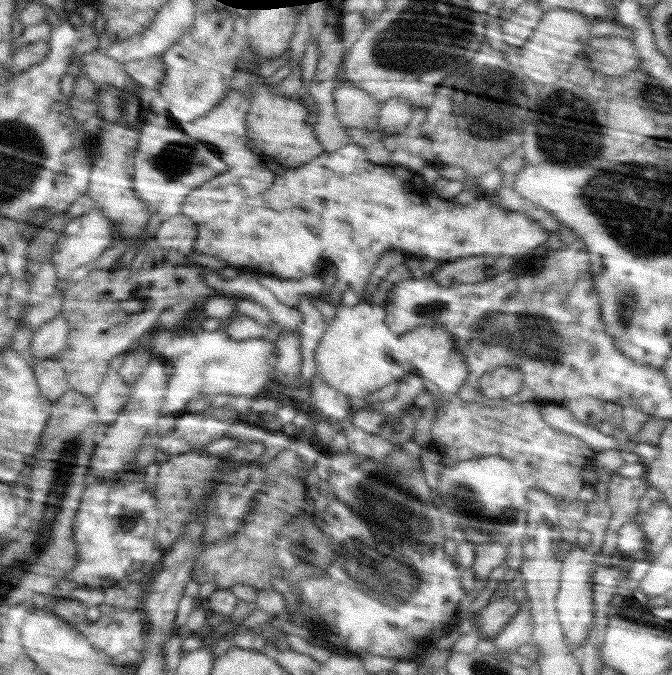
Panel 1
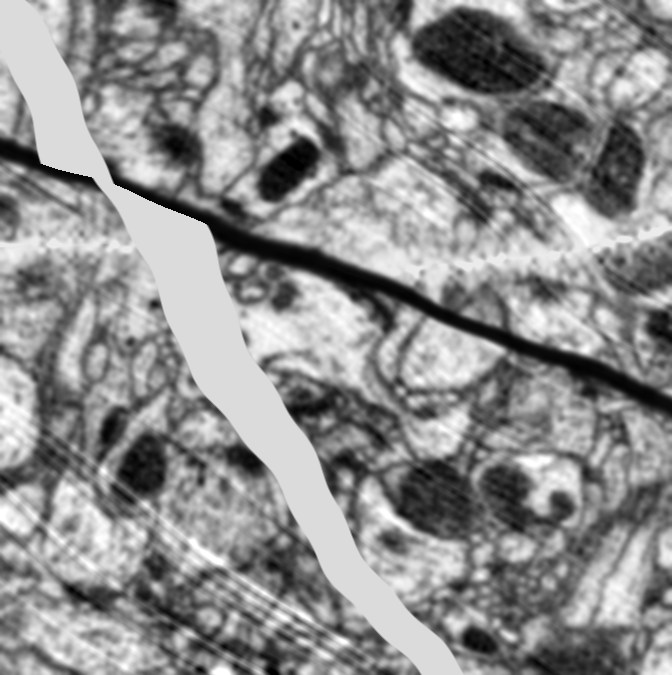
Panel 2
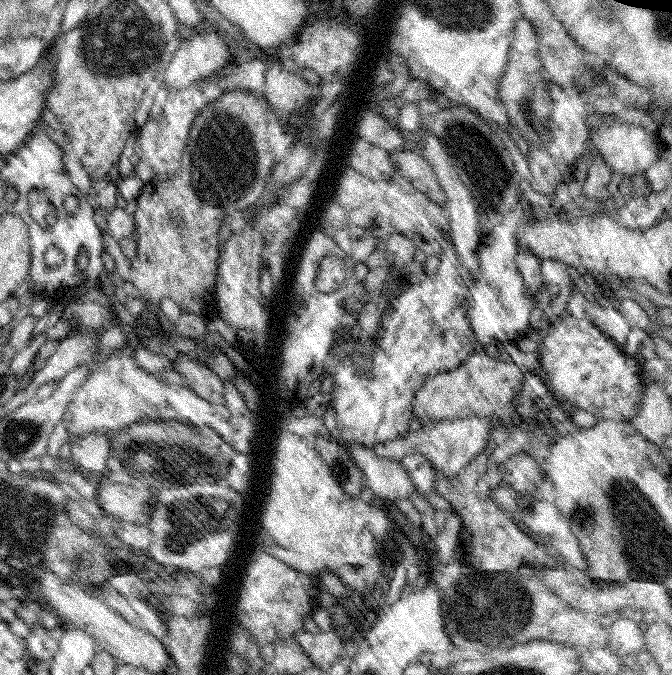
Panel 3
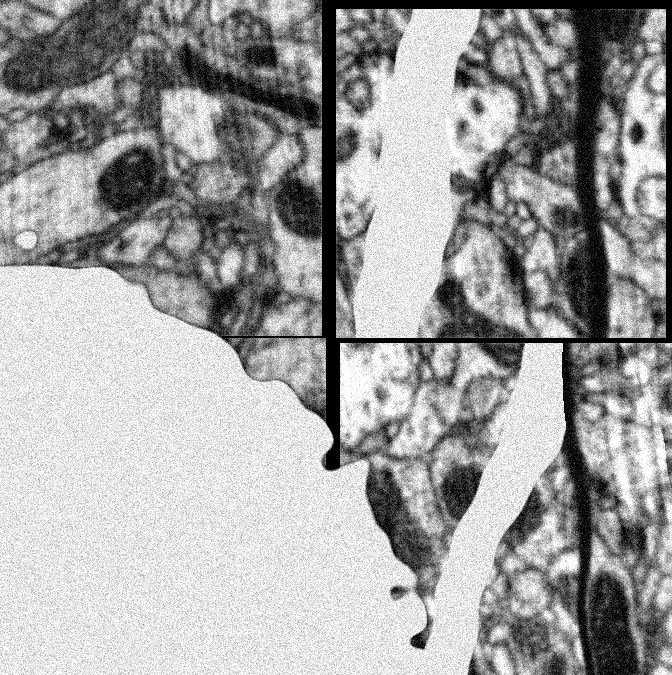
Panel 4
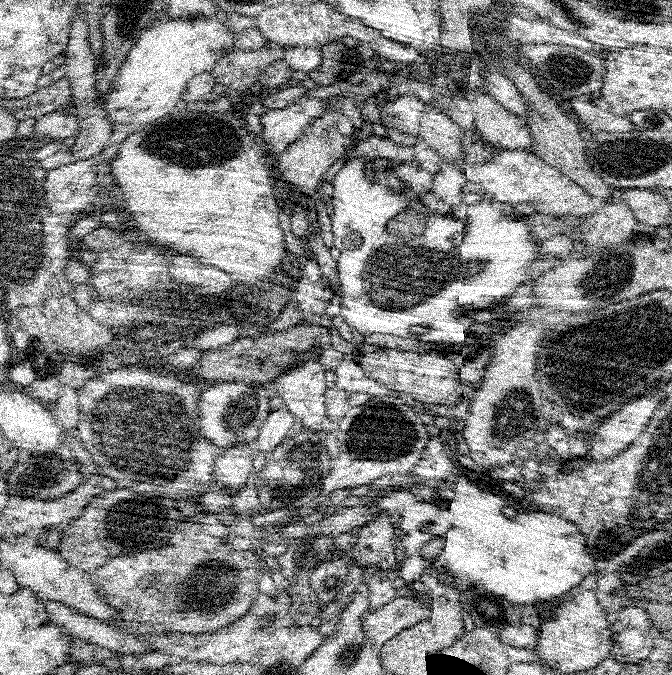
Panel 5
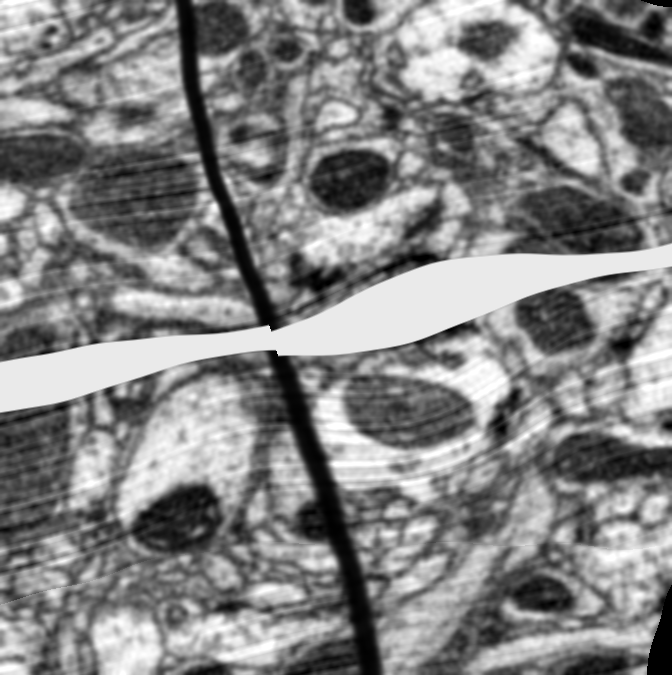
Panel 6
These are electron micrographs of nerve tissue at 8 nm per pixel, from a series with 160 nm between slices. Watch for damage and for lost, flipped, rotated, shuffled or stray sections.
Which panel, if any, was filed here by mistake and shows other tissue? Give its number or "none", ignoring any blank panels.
none

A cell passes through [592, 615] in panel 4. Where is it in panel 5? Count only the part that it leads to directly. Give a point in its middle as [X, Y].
[259, 359]

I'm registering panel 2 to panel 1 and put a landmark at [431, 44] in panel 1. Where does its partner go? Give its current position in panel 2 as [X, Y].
[491, 77]

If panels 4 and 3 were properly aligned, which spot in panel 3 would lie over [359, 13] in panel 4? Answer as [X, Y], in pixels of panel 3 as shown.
[16, 341]

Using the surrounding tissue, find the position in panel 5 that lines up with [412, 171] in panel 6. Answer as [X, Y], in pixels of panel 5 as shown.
[454, 436]

